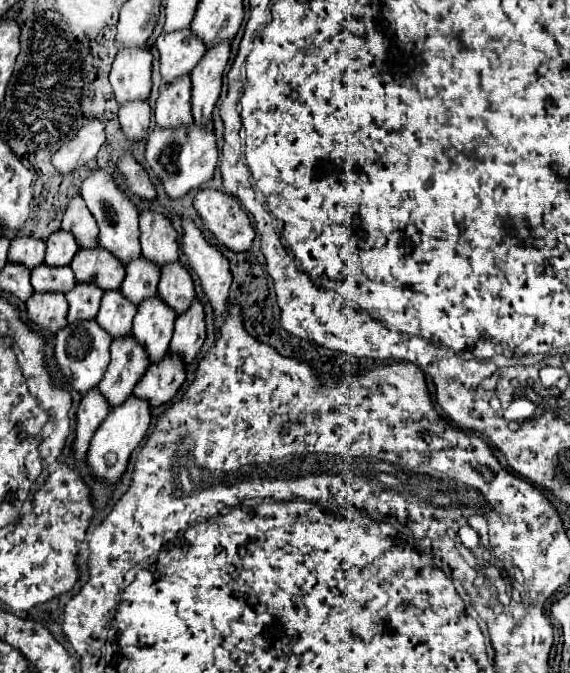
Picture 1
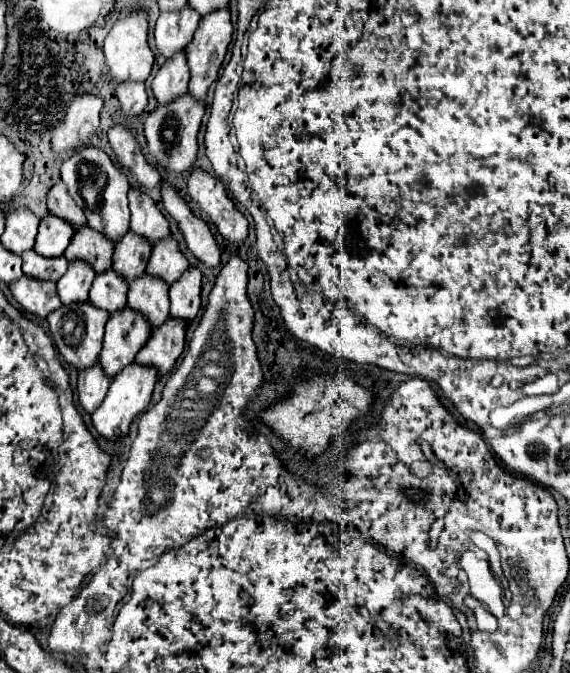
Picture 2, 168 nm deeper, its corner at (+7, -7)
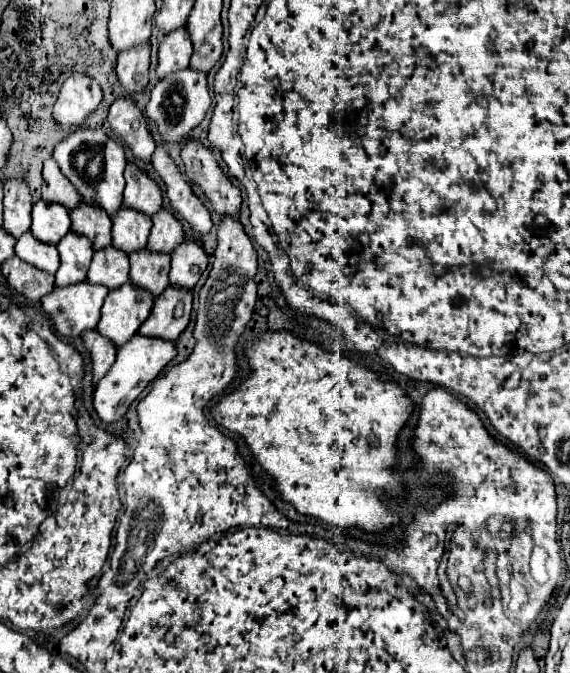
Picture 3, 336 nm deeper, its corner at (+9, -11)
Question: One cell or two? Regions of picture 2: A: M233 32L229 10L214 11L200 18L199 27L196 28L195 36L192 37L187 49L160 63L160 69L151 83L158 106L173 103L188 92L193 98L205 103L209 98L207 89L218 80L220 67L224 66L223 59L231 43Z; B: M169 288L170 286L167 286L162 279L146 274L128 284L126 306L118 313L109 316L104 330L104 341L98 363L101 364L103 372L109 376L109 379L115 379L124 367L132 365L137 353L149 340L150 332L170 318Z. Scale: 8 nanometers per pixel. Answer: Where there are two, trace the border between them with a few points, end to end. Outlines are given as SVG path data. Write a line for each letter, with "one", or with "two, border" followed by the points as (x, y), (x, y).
A: two, border (184, 51), (189, 71), (188, 91)
B: two, border (126, 306), (138, 311), (145, 318), (150, 331)

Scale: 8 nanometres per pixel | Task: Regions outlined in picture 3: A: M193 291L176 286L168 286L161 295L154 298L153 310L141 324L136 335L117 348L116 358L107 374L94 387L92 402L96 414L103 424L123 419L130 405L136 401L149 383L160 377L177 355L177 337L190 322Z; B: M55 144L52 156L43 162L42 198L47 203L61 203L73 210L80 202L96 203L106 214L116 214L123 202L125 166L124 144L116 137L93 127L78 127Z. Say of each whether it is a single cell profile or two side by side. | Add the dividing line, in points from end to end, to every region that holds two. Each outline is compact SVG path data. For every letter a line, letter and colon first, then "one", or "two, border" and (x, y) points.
A: two, border (137, 332), (155, 336), (173, 341)
B: two, border (52, 155), (62, 174), (73, 185), (83, 200)

